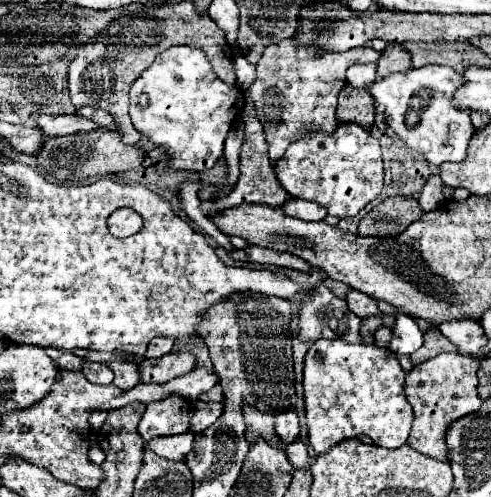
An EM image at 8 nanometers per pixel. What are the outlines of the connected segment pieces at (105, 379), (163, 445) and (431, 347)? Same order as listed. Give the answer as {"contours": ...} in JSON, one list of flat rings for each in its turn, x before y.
{"contours":[[[85,362,85,378,93,384,111,384,113,370,103,362]],[[185,432,181,436,157,436,147,440,145,448,153,450,157,456,167,460,183,460,191,450,193,440,195,440,193,432]],[[429,328,425,332,423,346,417,352,413,352,409,358,411,358,413,364,421,364,421,362,425,362,425,360,429,360,429,358,433,358,437,354,456,351,457,348,437,328]]]}

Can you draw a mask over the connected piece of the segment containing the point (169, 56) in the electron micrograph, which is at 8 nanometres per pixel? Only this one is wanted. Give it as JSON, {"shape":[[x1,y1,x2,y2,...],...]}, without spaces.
{"shape":[[171,46,169,50,159,54,159,58,133,82,129,100,129,116,135,130,147,136,149,142,153,142,157,148,165,150,167,168,187,172,205,172,217,164,219,156,223,154,227,132,233,126,241,104,245,104,243,92,237,86,221,82,213,74,205,54,191,46]]}

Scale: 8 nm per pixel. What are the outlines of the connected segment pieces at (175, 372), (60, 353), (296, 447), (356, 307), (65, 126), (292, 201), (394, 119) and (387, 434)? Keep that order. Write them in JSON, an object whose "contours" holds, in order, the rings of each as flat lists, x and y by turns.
{"contours":[[[173,352,161,358,151,358,139,362,139,378,149,384,167,384,173,378,179,378,191,372,195,366,195,358,189,352]],[[53,346,43,348,45,354,55,362,57,368,67,370,67,372,81,372,83,370,83,360,79,356,75,356,73,352,65,352,65,350,57,350]],[[301,440,293,442,291,446,287,446,285,454,287,454,287,458,291,460,291,464,293,464,295,468,303,468,303,470,311,468,311,456,309,456,309,452,307,452,307,446,305,446]],[[353,288,349,290,345,300,349,304,349,310,353,314,357,314,361,320,367,320,367,318,373,318,373,316,381,314,381,310,379,310,379,306,377,306,377,302,373,298,369,298,369,296,353,290]],[[63,114,63,116,37,116,37,130,41,130,45,136,65,136,75,134,81,130,93,130,95,124,89,120,83,120,75,114]],[[289,198,281,210,293,218,299,218,299,220,323,220,327,214,325,210,321,210,321,206,309,202,309,200,299,200,299,198]],[[423,66,405,74,391,74,377,80,369,92,375,102,385,108,387,126,427,162,439,166,443,162,461,162,467,156,469,140,475,132,469,112,453,106,453,94,465,84,465,78,449,66]],[[317,340,305,356,303,388,309,442,317,454,345,438,361,434,385,448,397,448,407,442,413,408,403,390,403,368,387,348,355,346,343,340]]]}

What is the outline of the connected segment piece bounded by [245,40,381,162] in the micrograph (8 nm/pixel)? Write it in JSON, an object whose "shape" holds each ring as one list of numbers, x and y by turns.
{"shape":[[285,40,265,48,265,54,257,62,257,78,245,92,245,98,253,102,257,118,263,124,269,144,269,158,281,160,289,144,303,138,307,132,333,134,337,130,337,94,345,86,345,72,351,64,375,64,381,58,379,50,369,46,351,48,347,52,315,56,313,50,297,50,293,40]]}

